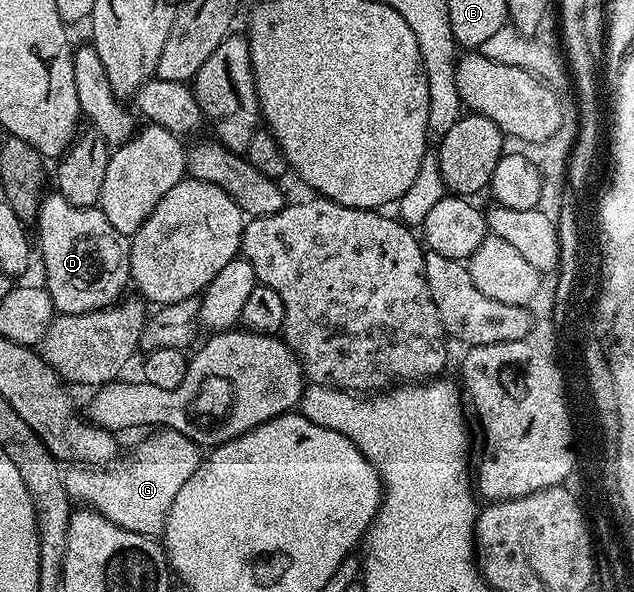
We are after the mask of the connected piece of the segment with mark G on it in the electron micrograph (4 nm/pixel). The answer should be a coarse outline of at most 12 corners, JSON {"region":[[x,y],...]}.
{"region":[[164,428],[107,468],[64,474],[69,497],[160,536],[203,455]]}

